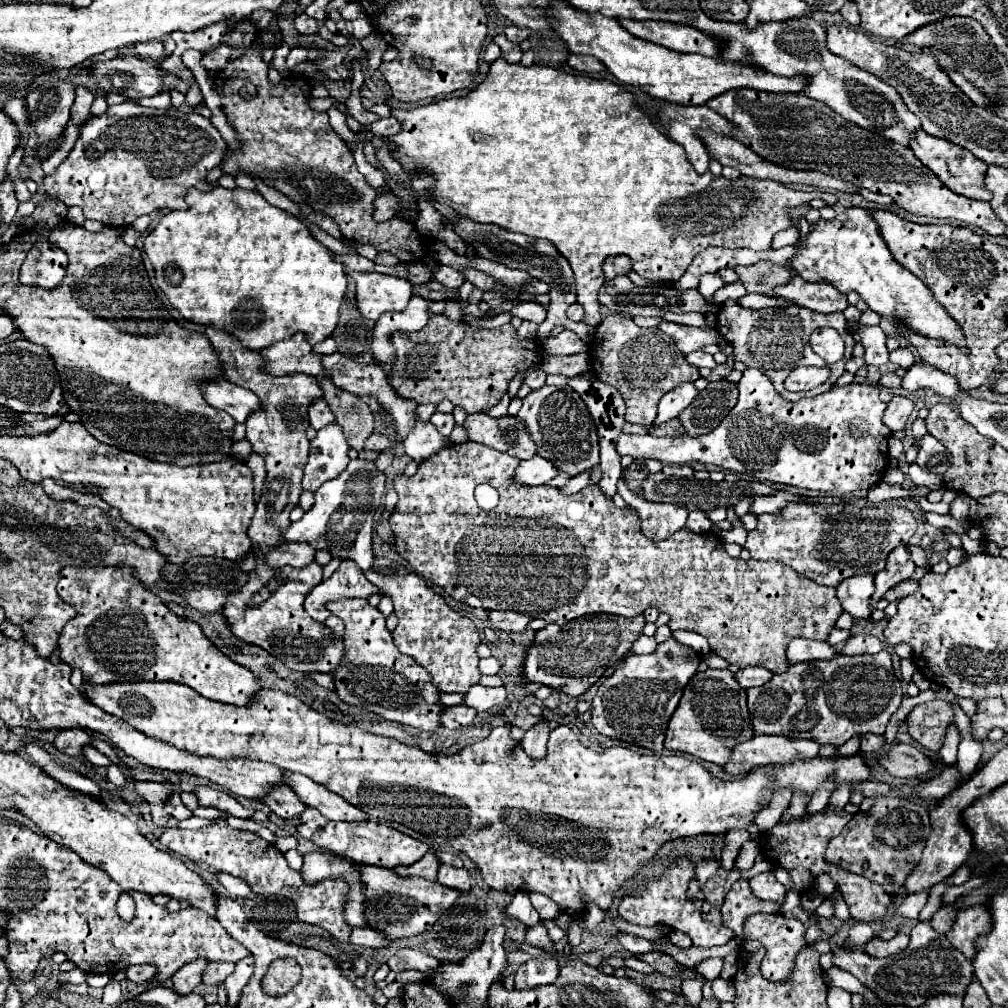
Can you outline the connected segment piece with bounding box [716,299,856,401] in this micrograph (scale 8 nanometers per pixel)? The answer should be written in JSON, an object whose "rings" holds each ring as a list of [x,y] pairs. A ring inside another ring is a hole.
{"rings":[[[728,299],[722,309],[718,311],[718,333],[730,341],[730,345],[734,347],[734,357],[742,363],[746,363],[748,367],[756,367],[760,371],[764,371],[776,391],[784,397],[784,399],[790,399],[790,401],[798,401],[802,397],[814,397],[818,393],[824,393],[828,391],[836,379],[844,373],[844,365],[846,361],[852,357],[852,349],[854,349],[854,337],[852,333],[846,329],[846,317],[842,311],[834,311],[834,313],[816,313],[808,307],[768,307],[768,309],[760,309],[760,311],[754,311],[754,309],[746,309],[742,305],[738,305],[734,299]],[[814,327],[834,327],[842,339],[846,341],[846,353],[844,357],[830,365],[830,379],[822,385],[818,385],[816,389],[812,391],[800,391],[800,393],[790,393],[784,389],[784,379],[788,377],[788,373],[798,367],[798,365],[816,365],[816,367],[822,367],[826,365],[822,359],[818,359],[818,355],[812,351],[810,347],[810,335],[812,335],[812,329]]]}

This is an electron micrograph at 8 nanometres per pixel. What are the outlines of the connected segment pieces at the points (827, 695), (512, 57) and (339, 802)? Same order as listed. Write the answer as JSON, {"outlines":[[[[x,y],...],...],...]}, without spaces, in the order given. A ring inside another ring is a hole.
{"outlines":[[[[880,651],[878,655],[836,655],[836,659],[830,661],[806,661],[790,665],[788,671],[774,675],[772,681],[768,681],[766,685],[748,689],[748,709],[752,711],[752,729],[756,733],[784,733],[792,739],[816,739],[822,745],[832,743],[840,747],[854,735],[882,735],[886,731],[888,719],[892,717],[892,713],[898,711],[902,697],[902,685],[896,679],[890,655],[888,651]]],[[[504,33],[496,35],[496,37],[494,37],[494,43],[500,45],[500,49],[502,49],[502,57],[504,57],[508,63],[520,63],[520,57],[522,57],[522,49],[520,49],[520,45],[508,41]]],[[[284,771],[284,779],[288,779],[286,785],[290,785],[296,795],[314,809],[320,809],[320,813],[332,821],[368,821],[368,815],[354,807],[352,803],[348,803],[346,799],[342,799],[340,795],[332,793],[330,789],[326,789],[320,783],[314,783],[310,777],[304,777],[300,773],[288,773]]]]}

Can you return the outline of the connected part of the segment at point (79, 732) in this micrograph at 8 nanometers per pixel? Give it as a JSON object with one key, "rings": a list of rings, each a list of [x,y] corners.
{"rings":[[[80,727],[60,729],[54,739],[54,747],[58,747],[60,751],[66,751],[68,755],[82,755],[82,747],[86,743],[90,743],[90,735]]]}

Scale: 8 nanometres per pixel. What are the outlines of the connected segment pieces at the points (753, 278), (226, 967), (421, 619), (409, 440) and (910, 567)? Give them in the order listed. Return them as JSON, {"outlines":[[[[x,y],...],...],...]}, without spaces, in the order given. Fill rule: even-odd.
{"outlines":[[[[766,261],[750,267],[736,265],[734,271],[744,281],[748,293],[760,293],[760,295],[772,295],[774,285],[784,285],[792,277],[790,269],[774,263],[766,263]]],[[[212,963],[208,965],[208,971],[204,973],[204,985],[208,987],[214,987],[214,985],[220,985],[224,983],[224,979],[228,975],[232,975],[232,971],[236,969],[236,963]]],[[[376,557],[372,567],[372,571],[366,571],[366,577],[392,599],[398,615],[398,627],[392,631],[392,635],[400,653],[414,657],[418,665],[426,667],[432,675],[432,683],[440,691],[468,693],[468,689],[482,677],[478,671],[480,657],[476,653],[482,639],[472,619],[460,611],[454,611],[442,595],[438,595],[418,573],[410,571],[402,563],[388,557]]],[[[418,419],[414,431],[406,437],[404,441],[404,449],[406,455],[410,459],[414,459],[416,463],[422,463],[424,459],[428,459],[430,455],[434,455],[436,451],[448,447],[450,441],[446,437],[442,437],[436,427],[432,427],[432,423],[422,423]]],[[[896,547],[896,549],[888,555],[886,567],[876,573],[876,581],[874,581],[876,589],[874,589],[874,595],[872,595],[872,599],[870,599],[870,611],[874,611],[876,603],[882,599],[882,595],[884,595],[888,589],[892,589],[894,585],[898,585],[900,581],[910,579],[910,575],[914,573],[916,565],[910,561],[908,555],[910,555],[910,553],[906,551],[906,547]]]]}

